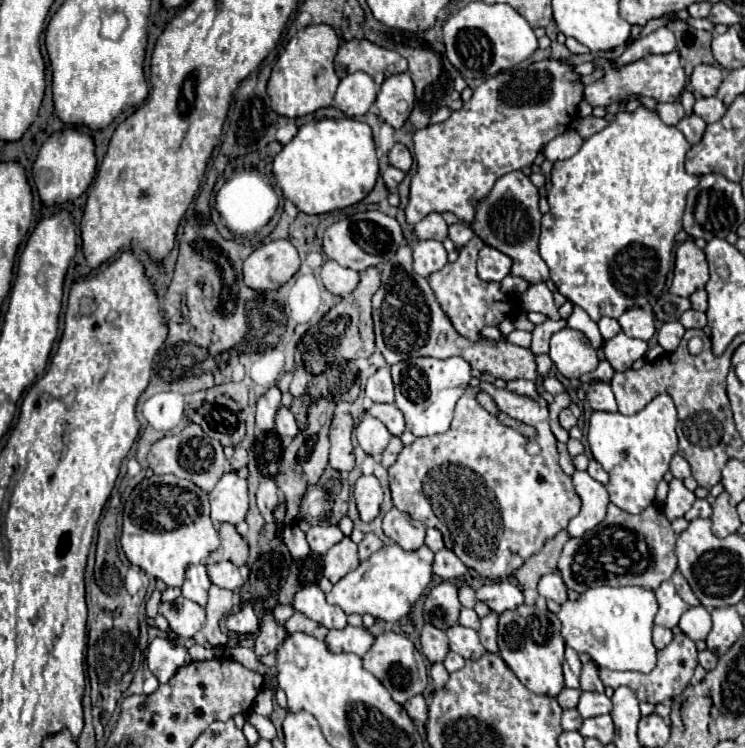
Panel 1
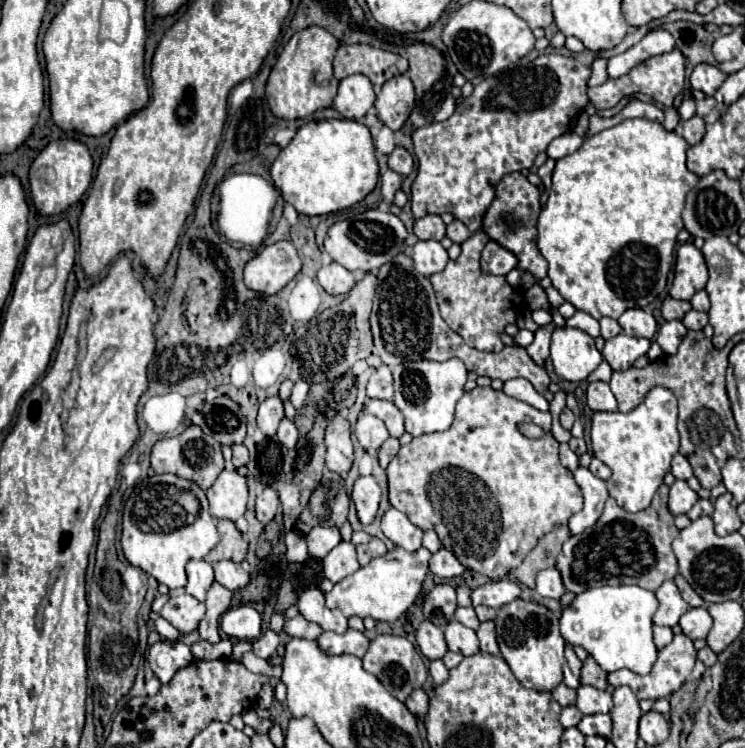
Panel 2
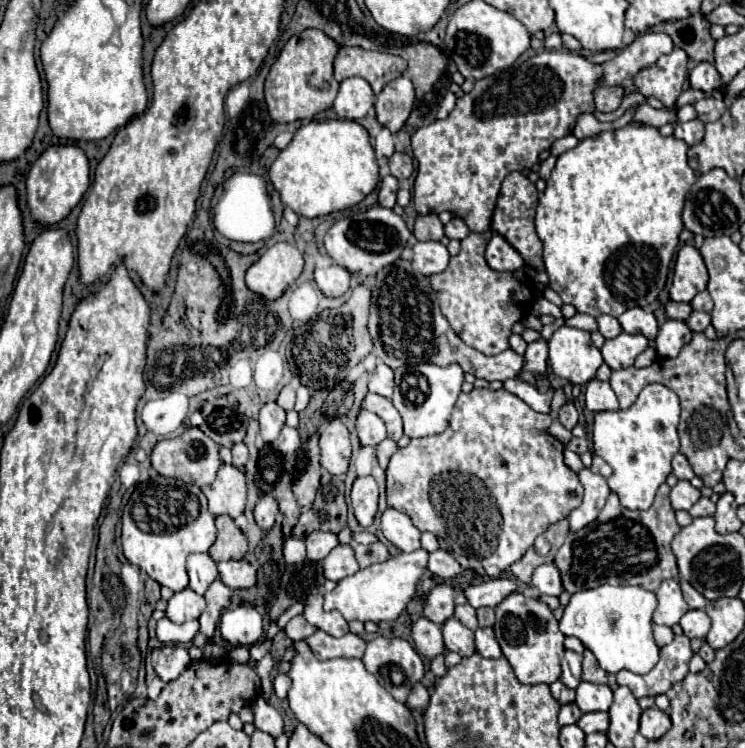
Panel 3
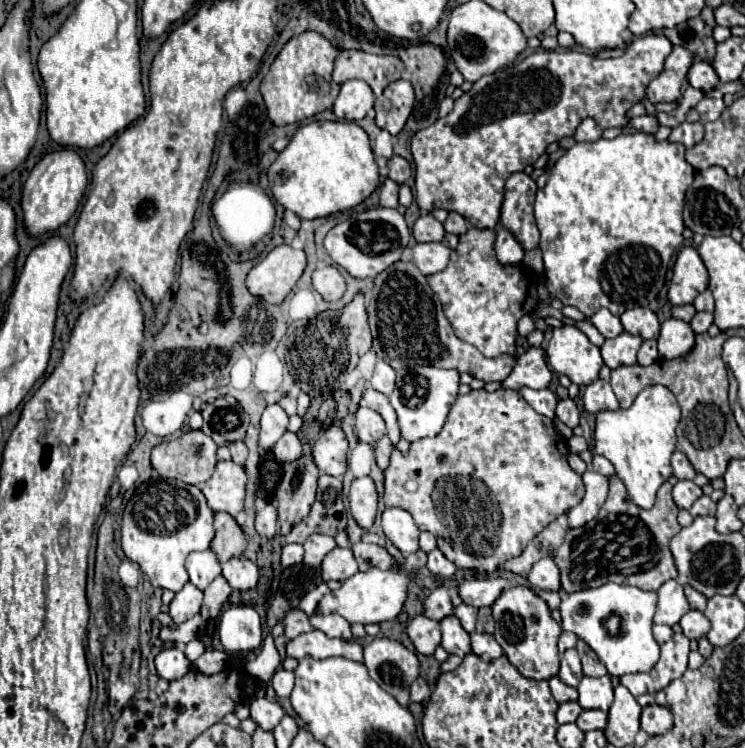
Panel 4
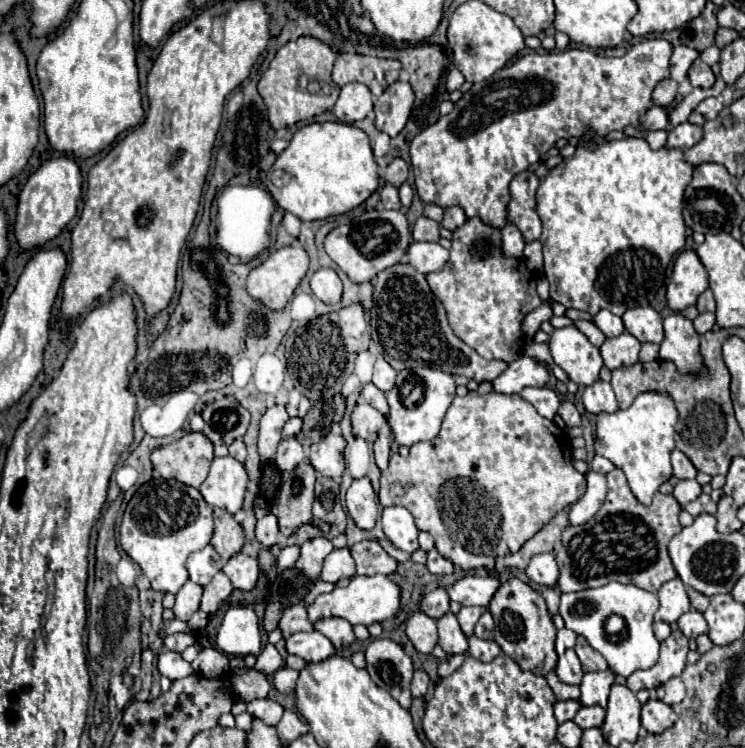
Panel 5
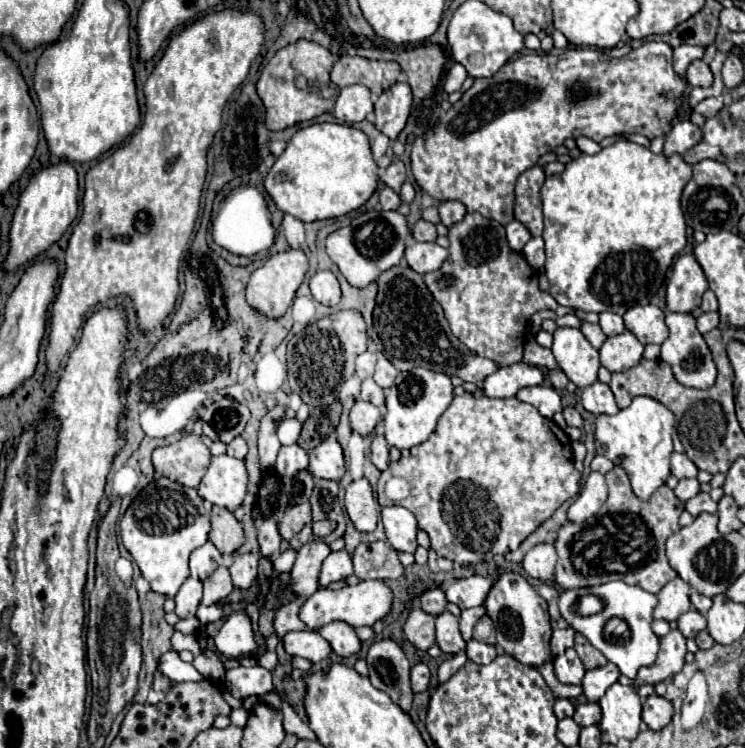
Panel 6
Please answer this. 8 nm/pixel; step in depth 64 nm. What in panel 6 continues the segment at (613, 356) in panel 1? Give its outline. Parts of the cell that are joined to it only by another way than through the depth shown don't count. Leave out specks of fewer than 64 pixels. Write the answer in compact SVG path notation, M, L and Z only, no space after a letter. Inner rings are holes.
M624 330L620 336L606 338L600 348L600 360L610 372L622 372L636 366L642 360L642 352L644 344L630 330Z

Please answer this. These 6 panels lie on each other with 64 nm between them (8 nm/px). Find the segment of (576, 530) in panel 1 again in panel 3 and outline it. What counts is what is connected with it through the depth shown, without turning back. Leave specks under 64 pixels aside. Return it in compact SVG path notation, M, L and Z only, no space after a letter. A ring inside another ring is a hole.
M582 468L578 472L578 480L584 486L584 502L580 508L576 508L568 516L572 532L578 532L580 528L588 526L592 520L596 520L596 516L600 514L600 508L604 508L604 502L610 494L606 478L602 478L600 474L594 474L590 468Z

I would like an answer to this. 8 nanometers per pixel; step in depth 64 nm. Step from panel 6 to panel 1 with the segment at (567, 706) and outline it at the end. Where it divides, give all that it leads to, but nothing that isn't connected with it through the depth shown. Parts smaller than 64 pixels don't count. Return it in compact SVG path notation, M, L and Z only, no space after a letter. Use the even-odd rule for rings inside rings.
M576 708L564 710L564 714L562 714L562 728L564 730L574 730L576 732L582 722L584 722L584 718L580 716L580 712Z

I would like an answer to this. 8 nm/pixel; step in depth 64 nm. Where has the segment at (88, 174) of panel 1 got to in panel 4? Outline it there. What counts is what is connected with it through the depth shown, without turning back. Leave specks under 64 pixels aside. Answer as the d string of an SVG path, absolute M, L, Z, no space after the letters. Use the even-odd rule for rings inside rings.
M64 148L64 150L46 154L32 168L28 180L24 182L22 210L24 210L24 222L26 222L28 232L30 234L50 234L58 230L58 226L68 222L68 218L76 212L86 186L88 186L86 166L76 150Z

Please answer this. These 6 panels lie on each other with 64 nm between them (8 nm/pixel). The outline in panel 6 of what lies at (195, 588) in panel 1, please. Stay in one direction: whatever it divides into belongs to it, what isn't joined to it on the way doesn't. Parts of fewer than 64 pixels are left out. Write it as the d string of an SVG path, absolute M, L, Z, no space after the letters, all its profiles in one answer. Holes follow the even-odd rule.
M206 542L204 546L196 548L190 554L190 576L196 576L198 580L206 580L218 566L222 566L222 554L216 550L212 542Z

